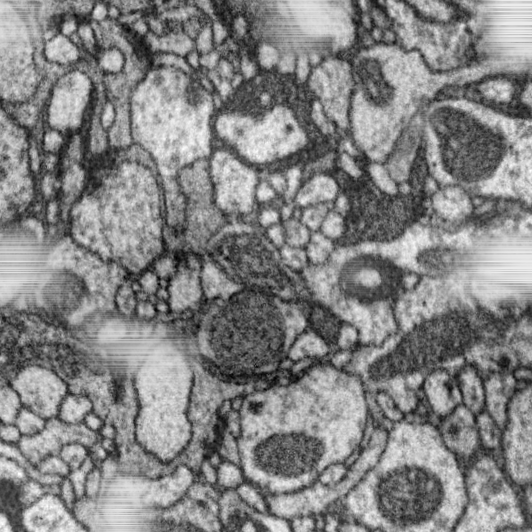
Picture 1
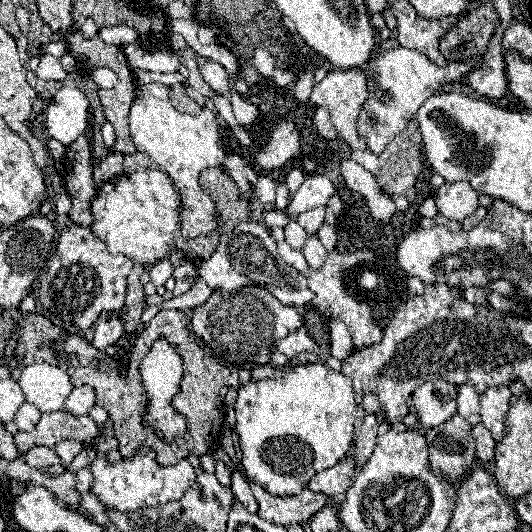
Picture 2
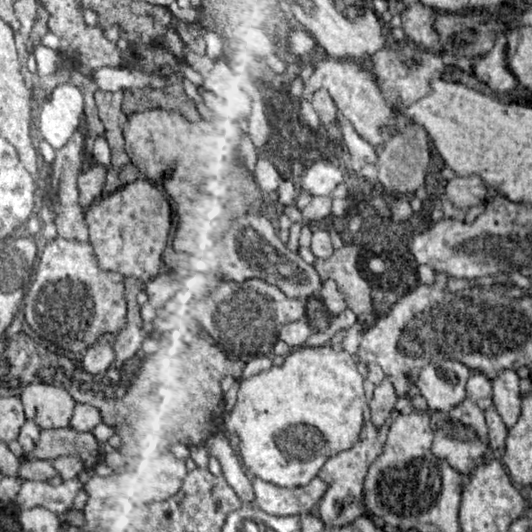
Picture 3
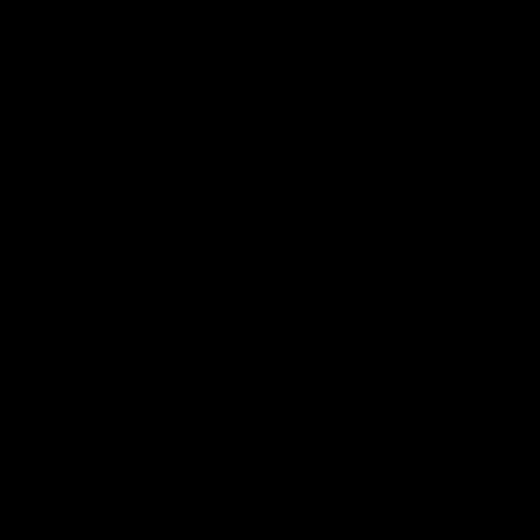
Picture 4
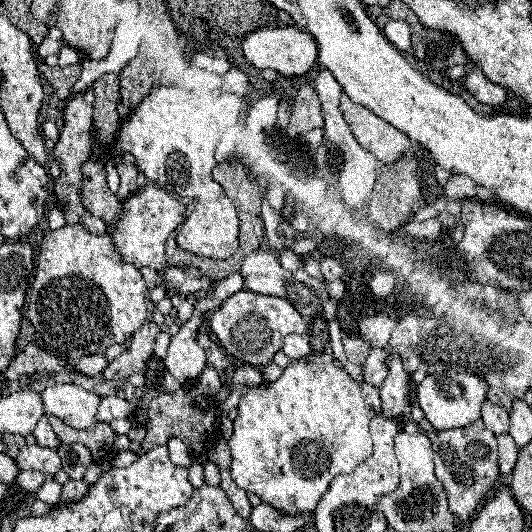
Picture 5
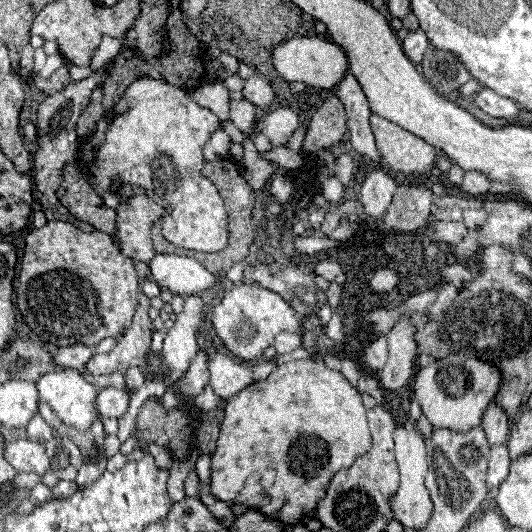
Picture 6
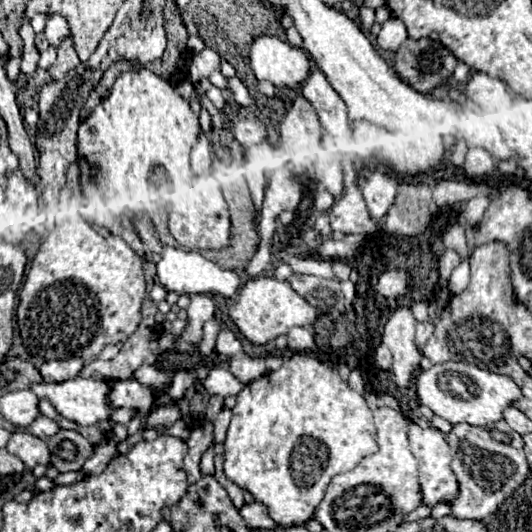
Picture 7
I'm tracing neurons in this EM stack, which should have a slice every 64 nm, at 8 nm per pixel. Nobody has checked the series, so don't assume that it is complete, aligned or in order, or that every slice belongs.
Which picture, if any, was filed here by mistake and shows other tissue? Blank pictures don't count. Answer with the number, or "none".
none

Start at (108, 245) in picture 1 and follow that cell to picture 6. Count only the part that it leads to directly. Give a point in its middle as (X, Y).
(135, 216)

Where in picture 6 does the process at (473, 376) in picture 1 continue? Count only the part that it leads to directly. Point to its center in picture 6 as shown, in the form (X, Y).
(497, 428)

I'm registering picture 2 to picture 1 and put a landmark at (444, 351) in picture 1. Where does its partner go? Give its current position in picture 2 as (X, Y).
(438, 362)

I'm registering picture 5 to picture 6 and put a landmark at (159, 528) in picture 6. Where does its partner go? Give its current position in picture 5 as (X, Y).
(178, 516)

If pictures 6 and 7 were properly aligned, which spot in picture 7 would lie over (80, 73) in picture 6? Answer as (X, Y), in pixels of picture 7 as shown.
(78, 60)

